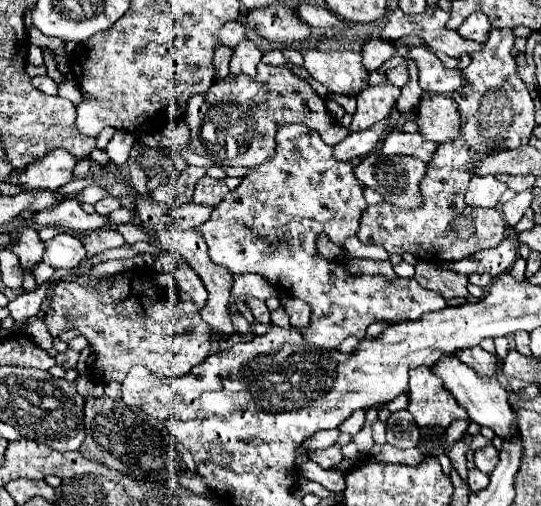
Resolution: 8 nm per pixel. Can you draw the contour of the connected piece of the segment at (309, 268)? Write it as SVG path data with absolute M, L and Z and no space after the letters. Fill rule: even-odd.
M279 125L275 133L275 153L269 157L269 161L253 167L241 179L239 187L229 191L213 209L211 217L199 225L199 231L205 237L209 257L215 265L229 269L233 275L257 273L273 287L309 303L311 323L303 331L305 341L315 347L337 349L345 337L353 335L359 339L365 335L373 321L415 321L423 313L439 311L447 305L439 293L423 289L415 279L411 279L411 285L391 285L383 281L383 277L351 275L341 259L325 259L317 253L317 239L321 235L335 245L343 245L347 237L357 235L359 219L367 209L363 191L365 185L355 177L353 165L335 161L335 157L331 157L331 147L321 141L319 133L307 129L305 125Z

